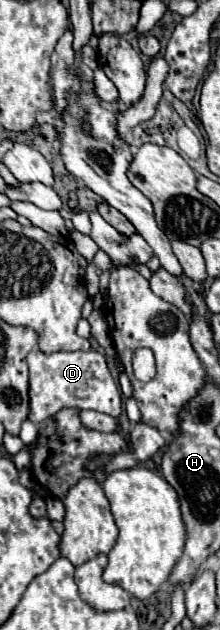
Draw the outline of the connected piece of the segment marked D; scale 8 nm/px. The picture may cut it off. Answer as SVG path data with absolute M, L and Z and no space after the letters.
M32 349L28 355L30 367L30 421L42 425L46 419L56 415L60 409L94 409L110 417L122 413L122 393L112 377L106 357L94 349L74 353L42 353Z

